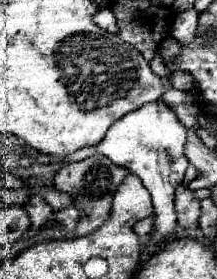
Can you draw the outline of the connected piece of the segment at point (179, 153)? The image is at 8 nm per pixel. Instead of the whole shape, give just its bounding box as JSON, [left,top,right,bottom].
[64,100,189,256]

